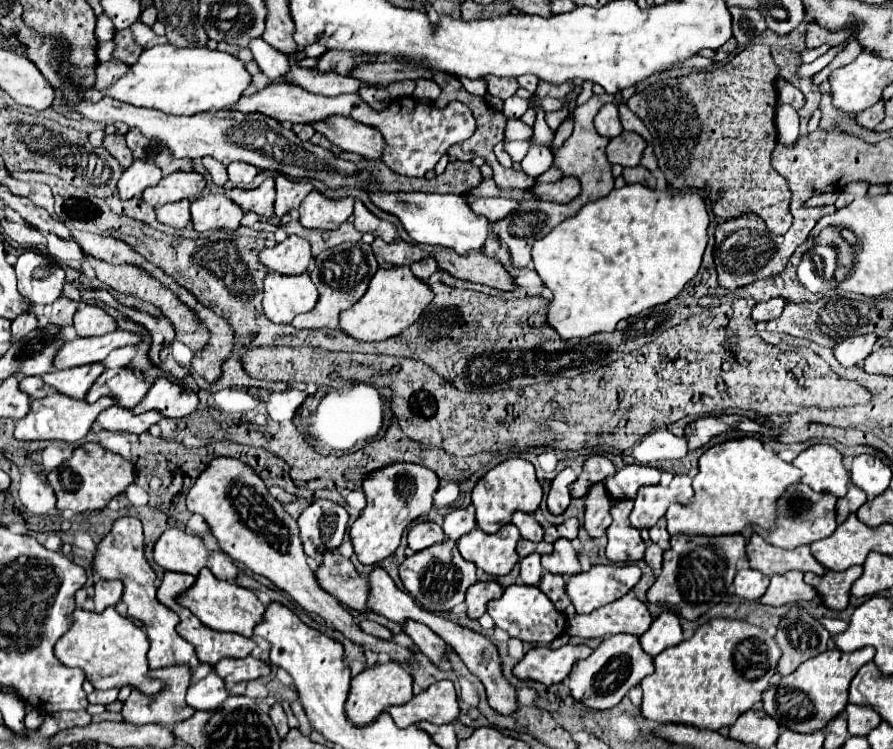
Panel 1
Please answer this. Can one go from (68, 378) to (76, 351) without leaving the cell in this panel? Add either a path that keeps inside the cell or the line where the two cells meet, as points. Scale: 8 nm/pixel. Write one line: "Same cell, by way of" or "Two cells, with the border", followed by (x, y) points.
Two cells, with the border (54, 370), (70, 369), (81, 365), (93, 364), (99, 361), (103, 362)

